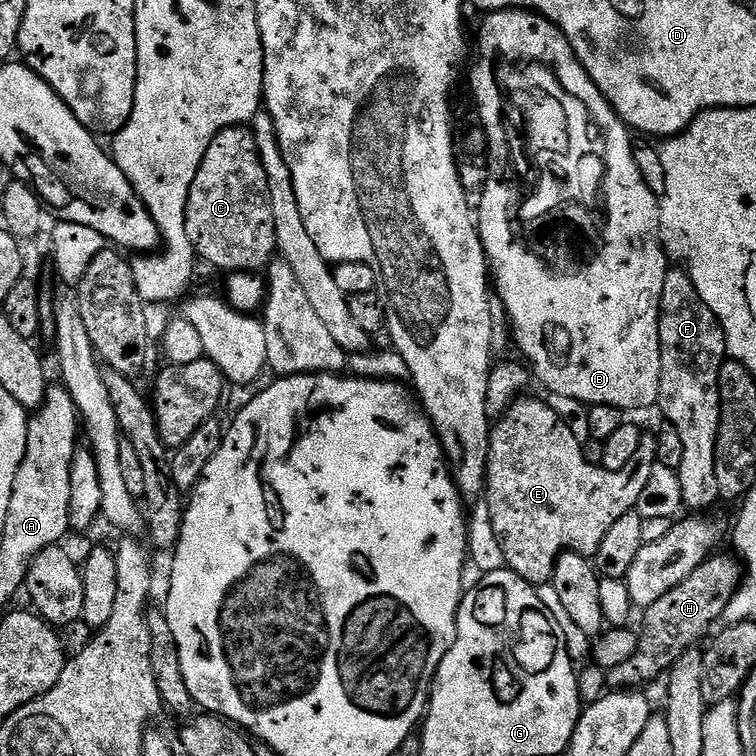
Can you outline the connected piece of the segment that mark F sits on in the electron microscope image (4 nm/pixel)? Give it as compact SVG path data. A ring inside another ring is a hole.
M676 266L669 271L668 277L666 278L666 286L664 287L664 293L662 294L662 302L660 303L660 349L662 350L662 374L660 375L660 398L658 401L658 408L661 408L664 411L664 420L667 423L670 423L674 426L674 430L678 430L678 435L682 437L682 462L680 463L680 467L678 469L680 474L680 481L682 482L682 498L684 499L684 508L690 510L693 508L693 513L696 514L704 514L707 508L712 508L715 504L718 504L720 500L720 491L718 490L718 478L714 474L714 462L716 461L716 443L718 442L718 426L720 425L720 371L722 370L722 366L724 365L724 361L728 356L728 347L726 346L726 338L724 337L724 329L720 327L719 322L716 320L716 315L710 310L710 306L706 306L706 302L702 302L702 298L698 294L698 290L694 286L694 282L691 277L688 276L687 271L683 267Z

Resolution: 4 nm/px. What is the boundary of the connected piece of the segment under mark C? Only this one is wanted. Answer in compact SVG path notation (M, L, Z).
M251 127L224 128L210 142L202 158L202 166L198 166L198 174L194 174L194 182L190 186L186 206L186 235L190 237L197 257L203 263L205 260L216 268L225 268L228 274L259 273L277 255L274 210L270 210L268 179Z

